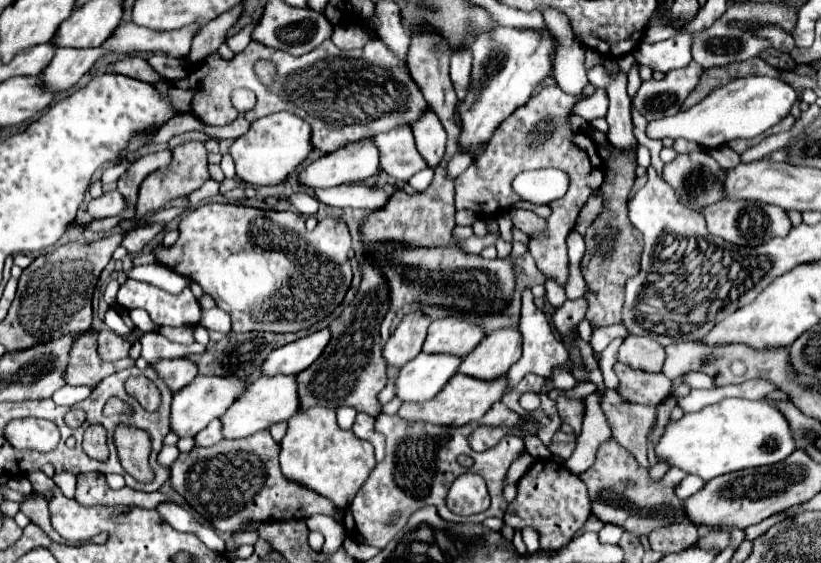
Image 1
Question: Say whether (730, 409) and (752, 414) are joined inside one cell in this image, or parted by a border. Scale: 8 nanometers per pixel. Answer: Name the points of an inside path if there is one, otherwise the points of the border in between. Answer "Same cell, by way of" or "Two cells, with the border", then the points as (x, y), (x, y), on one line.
Same cell, by way of (742, 410)

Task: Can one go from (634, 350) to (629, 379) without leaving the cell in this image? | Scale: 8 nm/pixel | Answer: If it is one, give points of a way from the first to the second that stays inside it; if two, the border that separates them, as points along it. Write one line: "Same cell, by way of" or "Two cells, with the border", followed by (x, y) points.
Two cells, with the border (618, 362), (626, 364), (627, 366), (632, 367), (632, 369), (645, 371), (646, 373), (656, 374), (662, 372)

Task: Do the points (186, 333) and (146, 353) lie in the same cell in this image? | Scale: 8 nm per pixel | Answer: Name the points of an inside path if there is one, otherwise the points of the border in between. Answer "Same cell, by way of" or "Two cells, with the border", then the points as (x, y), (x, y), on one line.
Two cells, with the border (157, 331), (172, 343), (191, 345), (195, 341)

